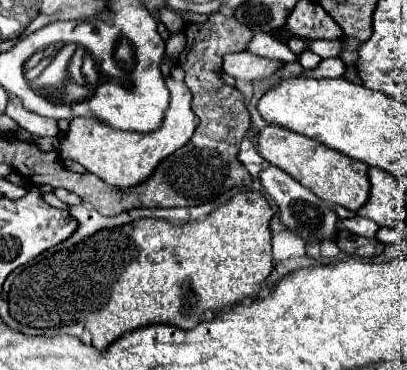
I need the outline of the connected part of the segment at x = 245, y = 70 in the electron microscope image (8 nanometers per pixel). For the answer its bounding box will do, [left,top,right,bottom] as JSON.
[225,51,283,81]

